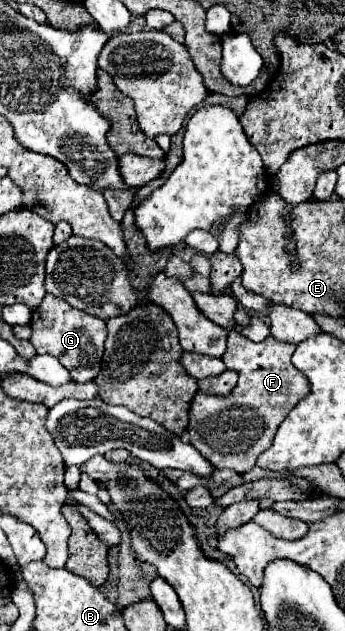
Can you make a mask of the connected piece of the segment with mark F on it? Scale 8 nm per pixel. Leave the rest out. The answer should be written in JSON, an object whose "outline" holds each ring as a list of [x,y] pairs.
{"outline":[[[229,332],[223,362],[239,374],[239,382],[227,396],[195,398],[189,408],[189,442],[215,466],[235,472],[247,472],[255,466],[261,452],[271,446],[275,430],[289,410],[309,392],[309,380],[291,364],[293,344],[281,344],[267,336],[263,342],[251,342],[239,332]]]}

